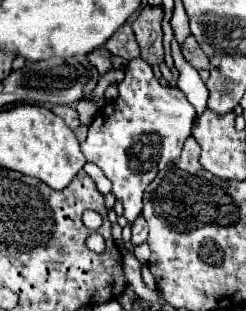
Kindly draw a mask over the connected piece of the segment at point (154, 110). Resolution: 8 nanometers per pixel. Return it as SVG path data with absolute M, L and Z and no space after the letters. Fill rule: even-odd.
M132 58L128 62L125 77L118 85L118 98L98 110L88 128L88 138L80 144L86 160L100 166L110 178L112 194L124 202L124 216L128 222L134 222L142 212L144 188L182 152L194 118L196 110L178 86L160 86L152 66L142 58ZM146 146L150 146L150 154L142 156Z

